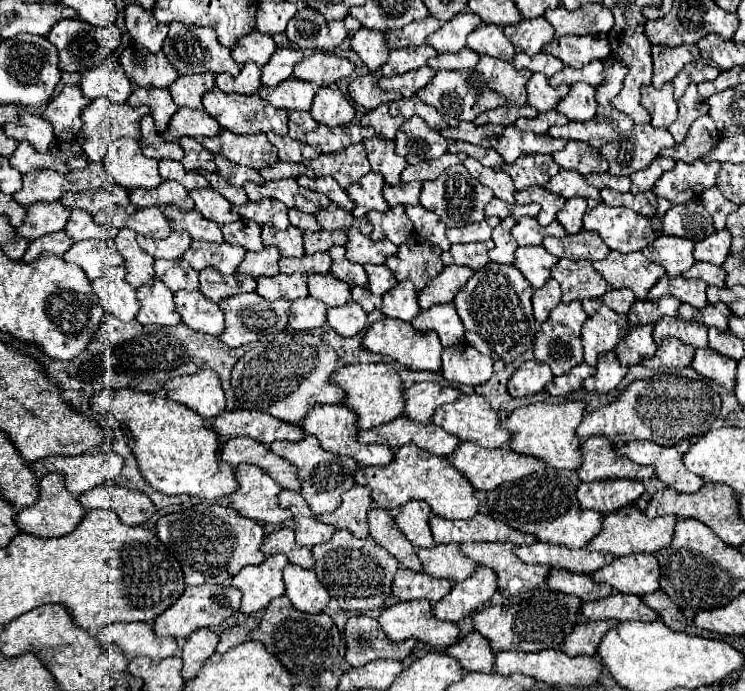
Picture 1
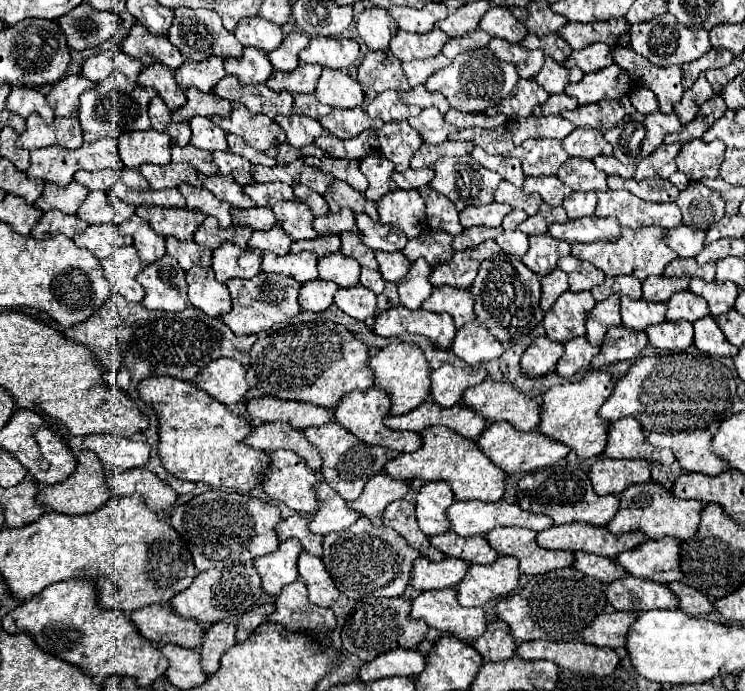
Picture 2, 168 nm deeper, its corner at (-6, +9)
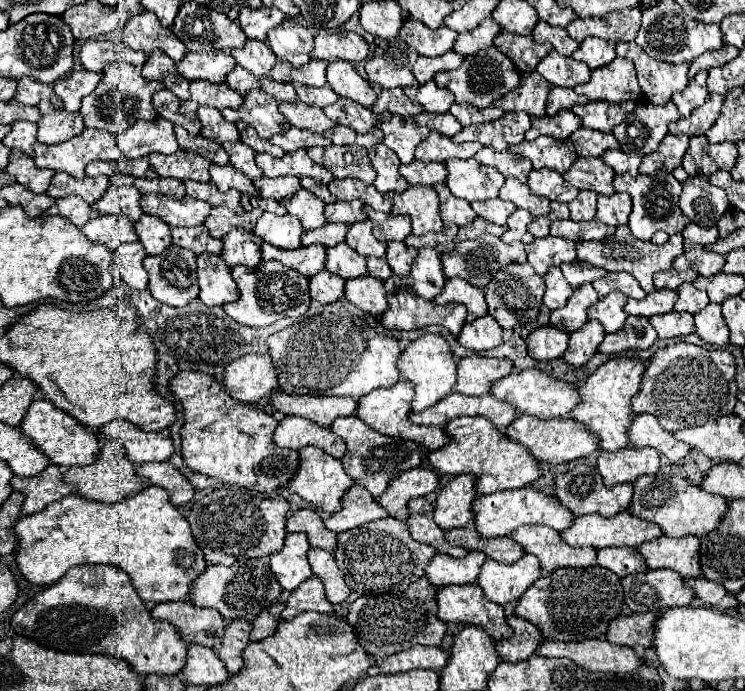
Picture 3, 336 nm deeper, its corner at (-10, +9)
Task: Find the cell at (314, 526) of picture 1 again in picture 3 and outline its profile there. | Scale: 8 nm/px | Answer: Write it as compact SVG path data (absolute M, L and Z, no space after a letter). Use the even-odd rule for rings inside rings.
M360 484L352 486L346 492L342 504L344 506L340 512L336 512L324 520L326 528L332 532L346 532L346 530L358 528L370 520L388 516L388 512L376 502L376 498L370 496L370 492L366 492L366 488L362 488Z

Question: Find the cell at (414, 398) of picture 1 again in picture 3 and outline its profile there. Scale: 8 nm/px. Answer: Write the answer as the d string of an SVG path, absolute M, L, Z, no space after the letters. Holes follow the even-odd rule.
M468 356L458 364L458 380L454 384L454 392L466 396L482 396L488 394L490 386L510 374L512 362L484 356Z

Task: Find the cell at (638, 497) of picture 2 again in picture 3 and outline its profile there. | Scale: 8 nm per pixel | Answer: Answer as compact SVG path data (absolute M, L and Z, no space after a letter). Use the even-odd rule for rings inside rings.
M646 474L634 482L634 498L628 510L638 518L656 522L666 536L704 536L718 528L728 506L728 498L706 492L700 486L700 480L694 482L684 474Z

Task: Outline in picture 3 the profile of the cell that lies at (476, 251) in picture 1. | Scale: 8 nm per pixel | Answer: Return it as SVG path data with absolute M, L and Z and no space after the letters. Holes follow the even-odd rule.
M476 218L474 222L462 226L456 234L456 242L462 242L462 240L472 240L472 238L480 238L482 234L494 234L494 236L502 236L502 232L506 230L506 226L494 226L490 224L488 220L482 220L482 218Z

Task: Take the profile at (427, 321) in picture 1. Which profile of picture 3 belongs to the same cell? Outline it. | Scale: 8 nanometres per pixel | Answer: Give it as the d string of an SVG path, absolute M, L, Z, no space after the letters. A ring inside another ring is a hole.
M448 278L442 292L434 298L436 304L448 304L448 302L460 302L468 308L468 318L466 322L472 322L484 314L488 314L486 300L480 288L472 286L470 282L462 278Z

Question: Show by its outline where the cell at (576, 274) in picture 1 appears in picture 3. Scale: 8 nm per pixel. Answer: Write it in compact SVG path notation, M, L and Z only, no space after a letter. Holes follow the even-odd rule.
M570 262L570 264L560 264L560 270L564 272L568 284L572 288L578 288L582 284L588 284L588 282L594 282L598 278L602 278L606 274L606 270L598 268L598 266L592 266L588 262Z

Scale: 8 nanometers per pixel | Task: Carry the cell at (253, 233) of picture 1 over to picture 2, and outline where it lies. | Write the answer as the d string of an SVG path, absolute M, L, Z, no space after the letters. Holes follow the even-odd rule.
M232 208L230 216L232 216L232 226L248 224L252 230L270 230L276 224L272 208L248 208L248 210Z

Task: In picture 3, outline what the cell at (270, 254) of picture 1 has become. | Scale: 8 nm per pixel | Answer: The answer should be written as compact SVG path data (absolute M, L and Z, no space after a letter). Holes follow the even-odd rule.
M264 212L256 222L254 234L278 248L294 250L294 248L300 248L302 230L304 228L296 216L290 216L290 214L276 216L272 212Z

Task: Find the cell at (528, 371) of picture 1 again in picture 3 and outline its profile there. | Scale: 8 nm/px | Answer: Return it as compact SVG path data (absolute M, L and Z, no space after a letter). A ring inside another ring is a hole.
M540 326L526 338L526 348L528 354L540 362L562 358L568 348L568 332L560 332L554 326Z

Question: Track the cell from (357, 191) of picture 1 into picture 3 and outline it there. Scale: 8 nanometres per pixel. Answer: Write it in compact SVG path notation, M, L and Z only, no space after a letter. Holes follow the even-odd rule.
M376 144L374 148L368 148L368 158L372 168L376 170L374 186L378 188L378 192L404 192L408 188L406 178L398 172L400 160L390 148Z

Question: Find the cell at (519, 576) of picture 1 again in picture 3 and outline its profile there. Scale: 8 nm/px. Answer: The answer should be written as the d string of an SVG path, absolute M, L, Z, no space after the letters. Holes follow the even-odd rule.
M520 526L510 534L510 538L516 540L524 548L524 552L538 556L544 574L566 566L588 568L596 564L594 548L568 546L560 538L560 534L548 526Z

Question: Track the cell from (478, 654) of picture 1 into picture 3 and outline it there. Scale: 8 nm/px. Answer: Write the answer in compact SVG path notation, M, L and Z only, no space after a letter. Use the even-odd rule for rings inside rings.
M510 616L508 624L514 628L514 636L508 640L496 642L498 656L506 662L520 662L530 658L538 650L538 644L542 644L544 640L542 632L538 630L538 626L518 616Z

